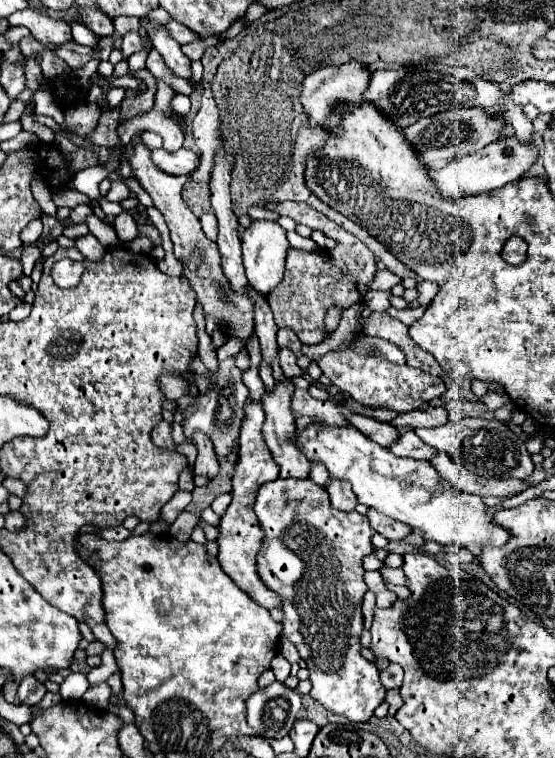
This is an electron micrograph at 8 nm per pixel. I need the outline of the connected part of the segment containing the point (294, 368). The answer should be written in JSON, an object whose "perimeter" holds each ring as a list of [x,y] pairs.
{"perimeter":[[[281,348],[281,350],[279,350],[279,364],[281,364],[281,368],[283,368],[285,378],[289,378],[289,380],[303,374],[303,370],[297,366],[295,354],[293,354],[289,348]]]}

